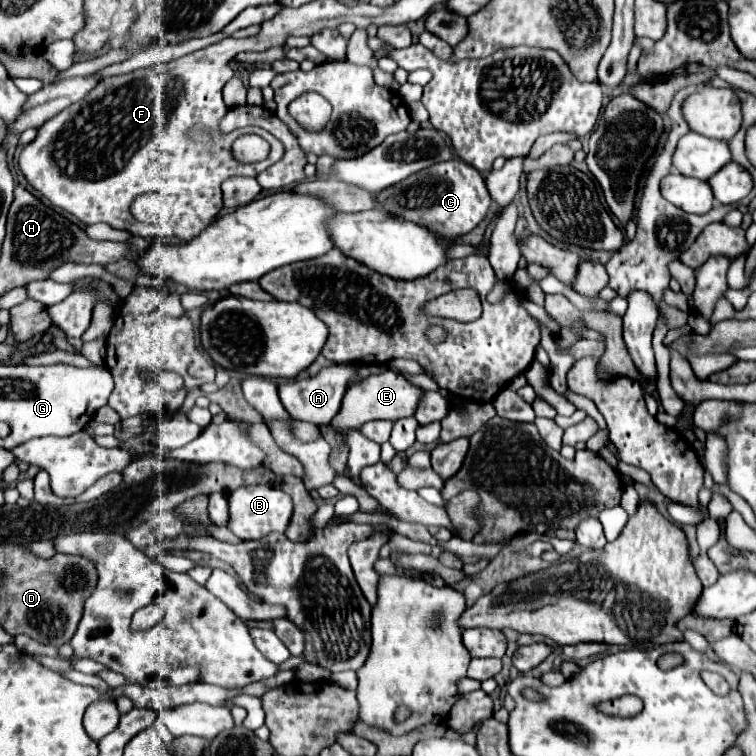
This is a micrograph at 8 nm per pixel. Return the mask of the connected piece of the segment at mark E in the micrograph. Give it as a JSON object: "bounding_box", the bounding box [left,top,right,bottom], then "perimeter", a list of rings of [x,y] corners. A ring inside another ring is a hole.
{"bounding_box":[331,369,423,433],"perimeter":[[[387,369],[379,375],[369,375],[353,385],[347,387],[345,393],[345,401],[341,403],[341,413],[337,413],[337,417],[333,417],[331,425],[345,433],[347,429],[359,429],[363,423],[373,421],[373,419],[389,419],[389,421],[397,421],[401,417],[411,417],[419,405],[423,389],[413,385],[411,381],[407,381],[403,375]]]}

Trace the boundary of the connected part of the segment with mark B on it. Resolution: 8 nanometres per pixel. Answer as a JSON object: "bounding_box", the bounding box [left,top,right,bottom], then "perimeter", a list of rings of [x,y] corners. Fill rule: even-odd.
{"bounding_box":[227,485,293,541],"perimeter":[[[243,485],[241,489],[235,489],[233,493],[227,495],[227,503],[229,503],[227,529],[243,541],[267,537],[269,533],[285,533],[293,515],[291,497],[285,491],[275,489],[271,485]]]}

